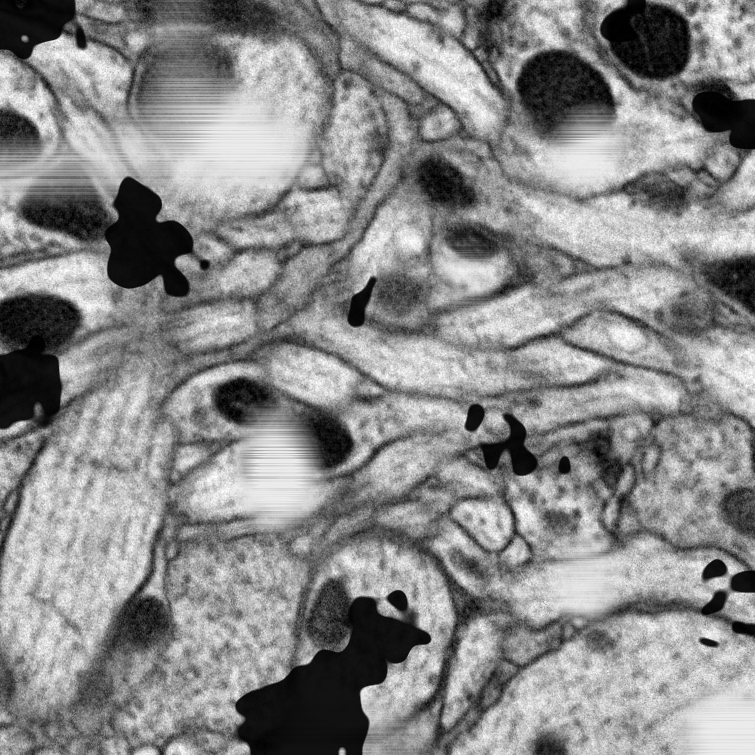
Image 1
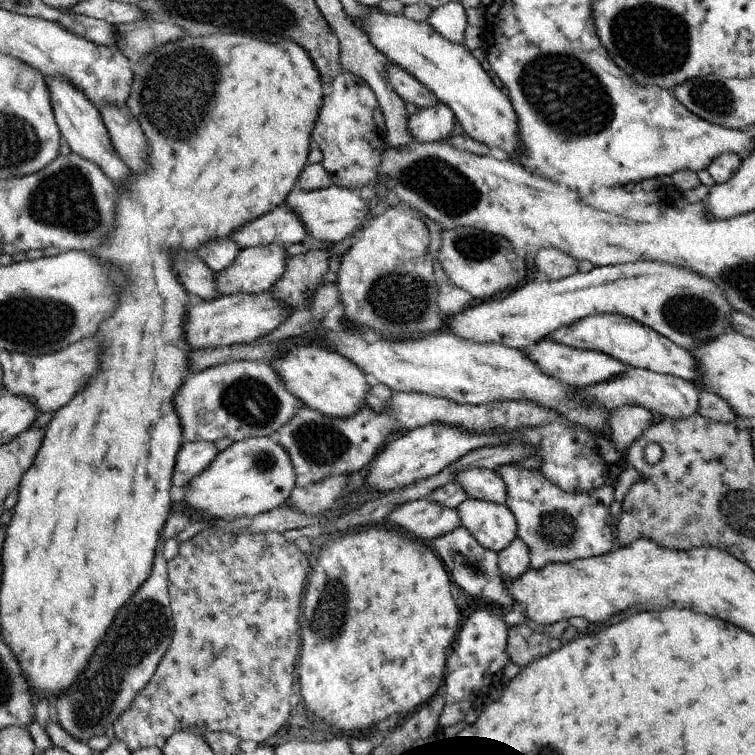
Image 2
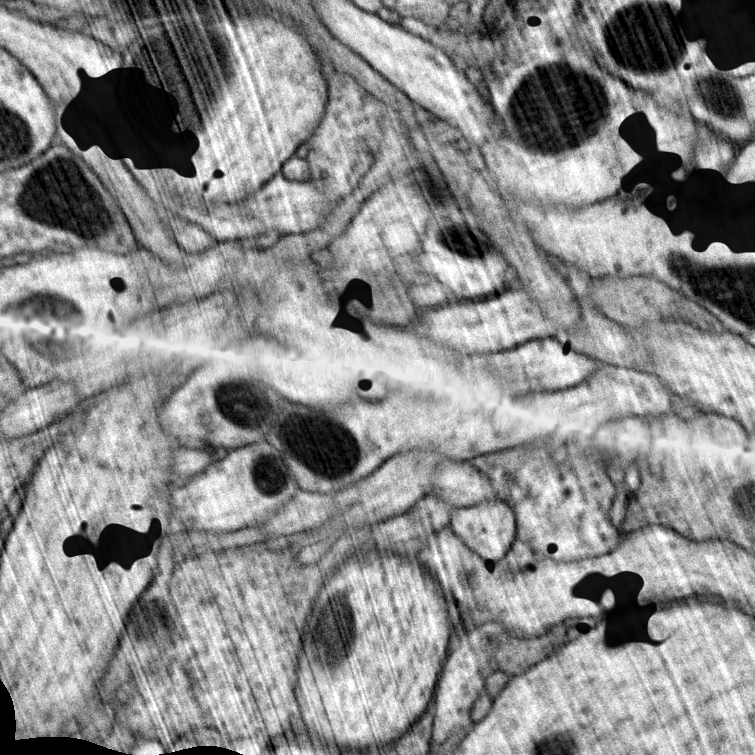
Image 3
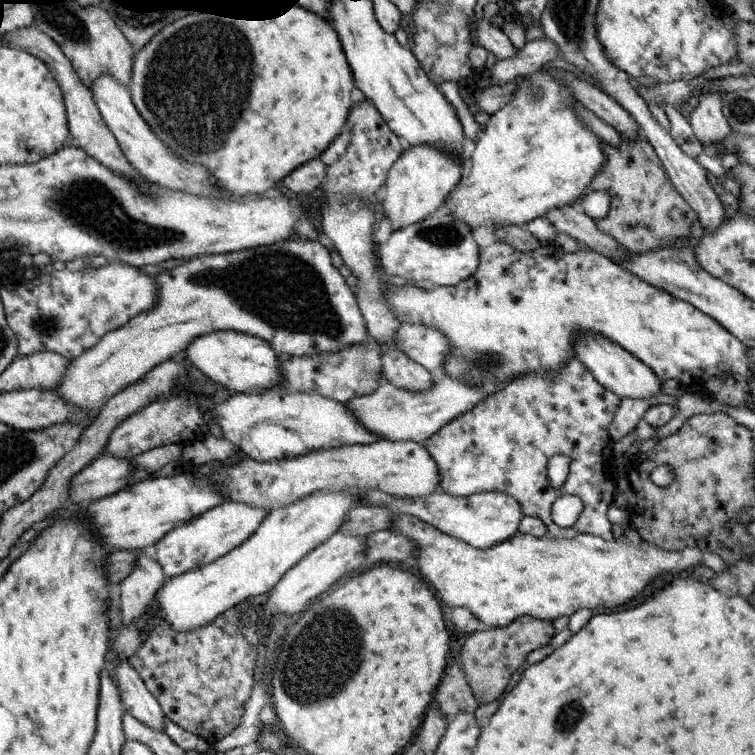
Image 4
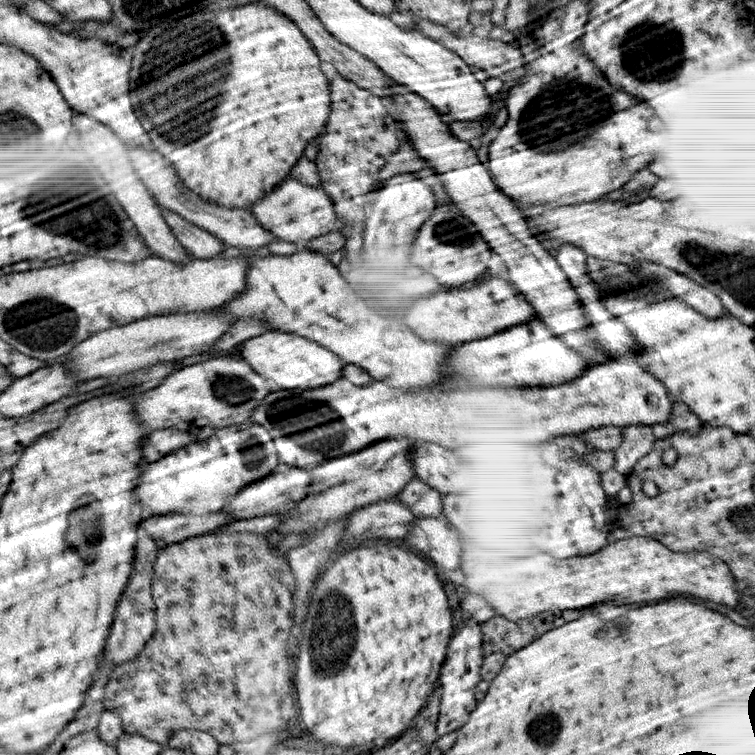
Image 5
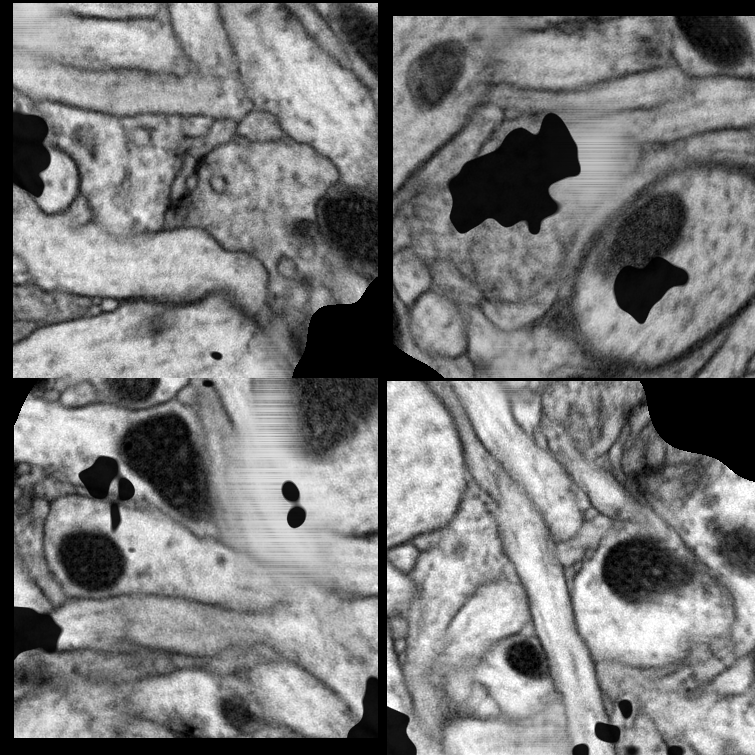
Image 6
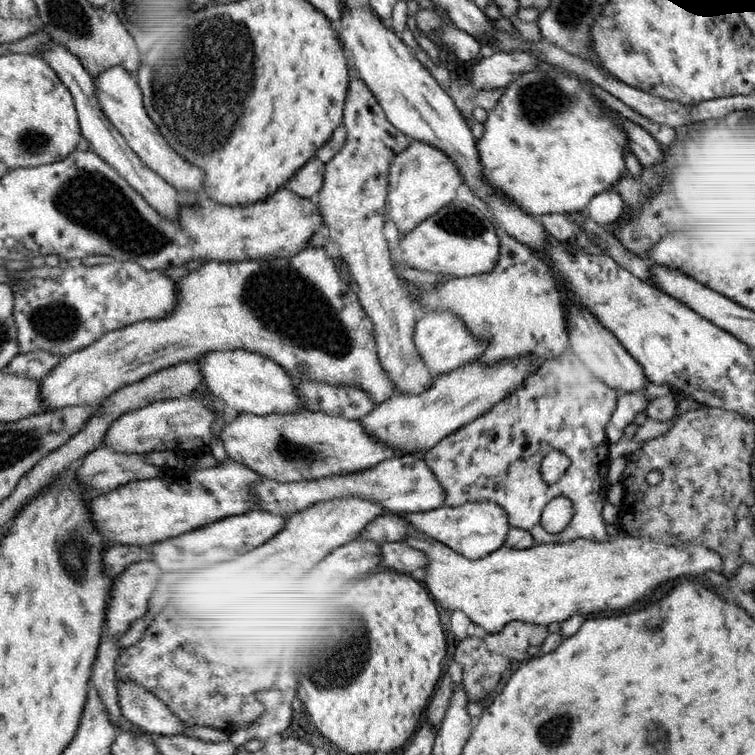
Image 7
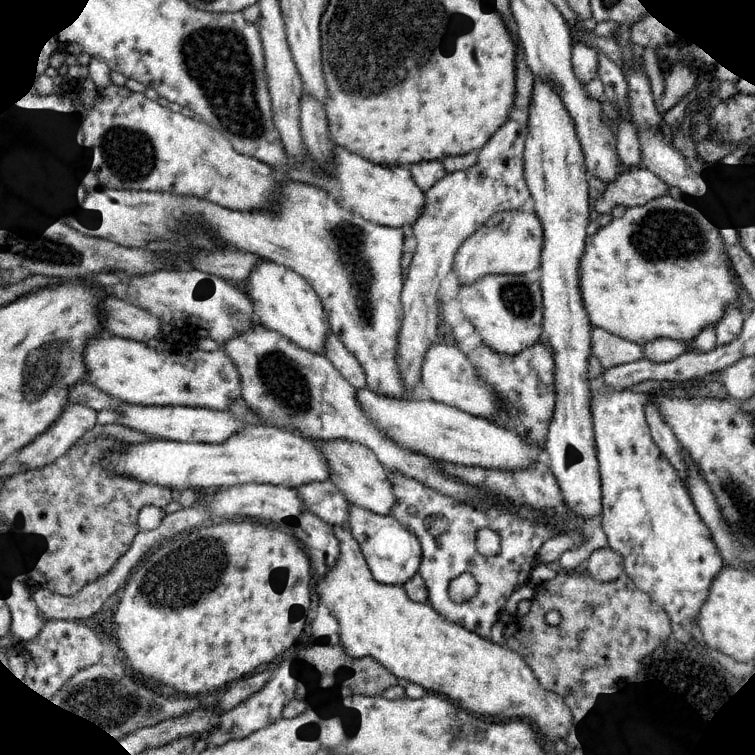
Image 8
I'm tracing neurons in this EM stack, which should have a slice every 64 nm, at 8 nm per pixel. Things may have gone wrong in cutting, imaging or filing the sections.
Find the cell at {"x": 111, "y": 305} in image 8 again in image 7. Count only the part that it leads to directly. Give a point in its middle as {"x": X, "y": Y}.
{"x": 101, "y": 470}

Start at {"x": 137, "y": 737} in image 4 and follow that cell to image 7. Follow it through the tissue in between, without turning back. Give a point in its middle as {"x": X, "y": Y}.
{"x": 179, "y": 748}

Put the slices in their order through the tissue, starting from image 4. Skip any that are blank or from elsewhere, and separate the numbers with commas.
4, 7, 8, 6, 5, 3, 1, 2

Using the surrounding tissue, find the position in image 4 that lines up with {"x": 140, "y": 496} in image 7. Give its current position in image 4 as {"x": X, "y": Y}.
{"x": 150, "y": 494}

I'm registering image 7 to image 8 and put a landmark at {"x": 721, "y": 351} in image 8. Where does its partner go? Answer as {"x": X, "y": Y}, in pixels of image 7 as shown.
{"x": 658, "y": 182}

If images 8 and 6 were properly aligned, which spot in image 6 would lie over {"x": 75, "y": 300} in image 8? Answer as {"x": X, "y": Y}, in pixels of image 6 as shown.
{"x": 64, "y": 717}

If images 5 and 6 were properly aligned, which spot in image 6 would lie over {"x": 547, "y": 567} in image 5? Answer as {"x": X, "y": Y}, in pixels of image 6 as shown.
{"x": 99, "y": 248}

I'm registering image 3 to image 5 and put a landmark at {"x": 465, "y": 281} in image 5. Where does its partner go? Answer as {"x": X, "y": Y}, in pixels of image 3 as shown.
{"x": 478, "y": 293}

